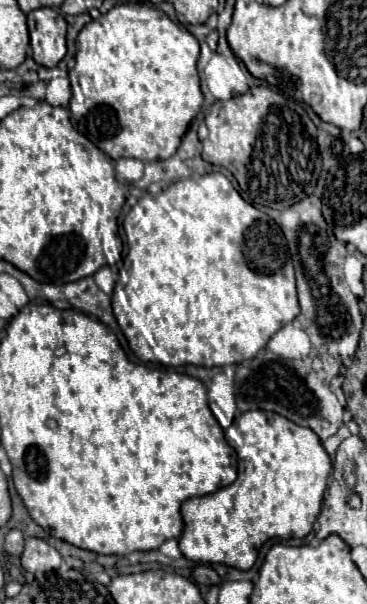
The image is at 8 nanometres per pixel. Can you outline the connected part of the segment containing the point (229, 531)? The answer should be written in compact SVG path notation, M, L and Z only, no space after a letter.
M264 410L244 412L234 418L232 426L226 430L226 442L238 454L238 478L230 486L224 486L212 494L188 498L182 504L184 532L178 542L182 554L192 562L226 564L238 570L250 570L256 562L260 546L266 540L304 538L312 532L312 526L322 508L322 498L328 484L328 476L332 472L332 462L312 428L298 426L280 414Z

